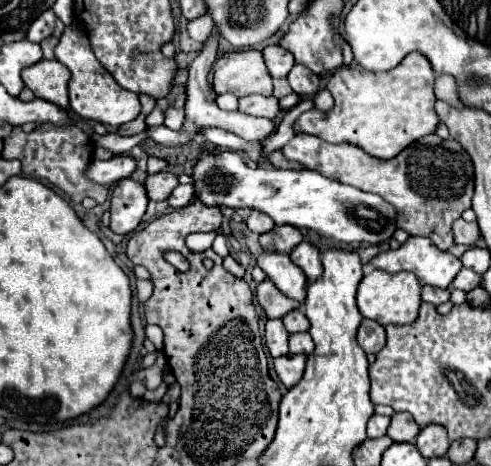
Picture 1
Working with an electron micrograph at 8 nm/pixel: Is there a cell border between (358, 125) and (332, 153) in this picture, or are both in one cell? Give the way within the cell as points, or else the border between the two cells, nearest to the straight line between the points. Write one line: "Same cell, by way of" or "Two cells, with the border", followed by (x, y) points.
Two cells, with the border (298, 135), (306, 133), (317, 136), (330, 144), (353, 144), (355, 147), (361, 148), (365, 155), (381, 160)

